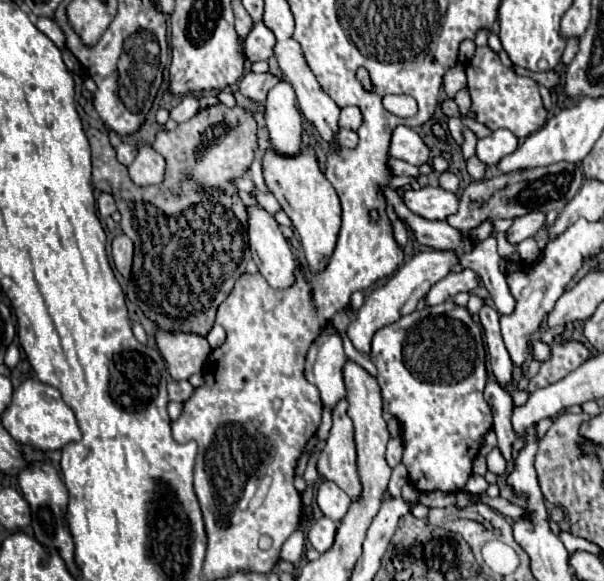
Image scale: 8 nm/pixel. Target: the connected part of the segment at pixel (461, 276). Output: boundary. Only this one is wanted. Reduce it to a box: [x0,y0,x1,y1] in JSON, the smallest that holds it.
[425,270,479,306]

